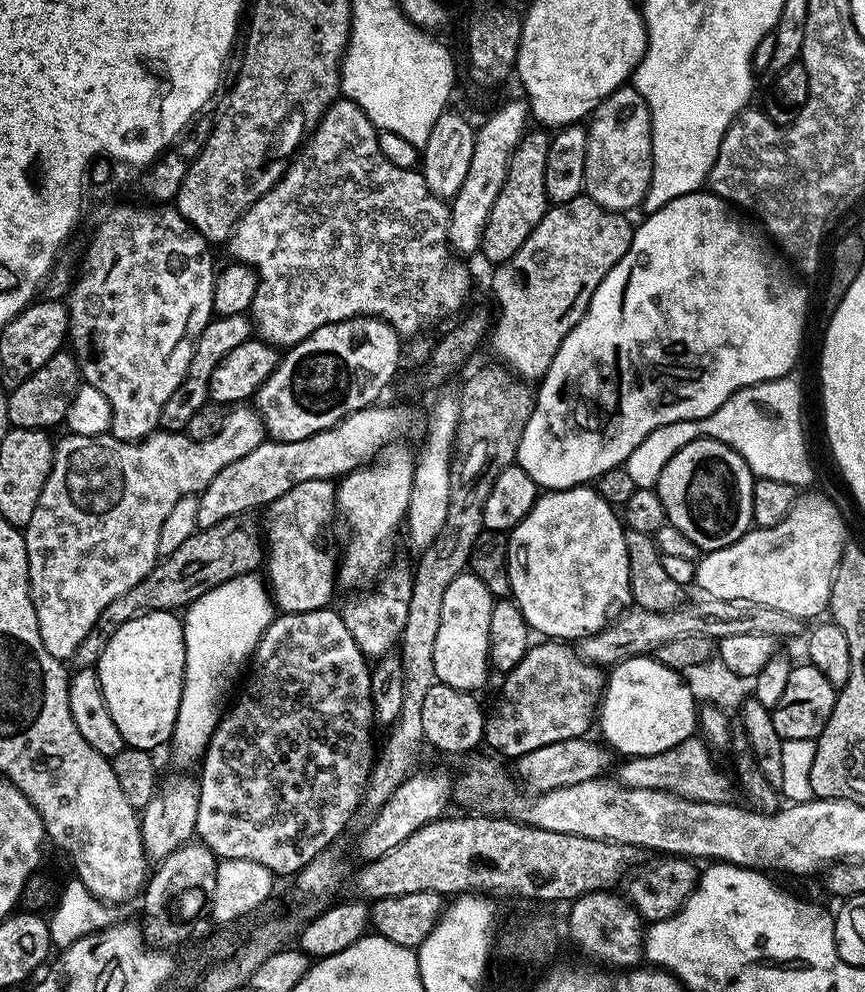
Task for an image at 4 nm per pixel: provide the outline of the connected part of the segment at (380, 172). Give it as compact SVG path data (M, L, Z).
M337 98L325 110L320 123L311 129L306 143L297 151L294 159L284 171L284 177L266 194L262 194L262 198L258 198L258 202L254 202L254 206L250 206L250 210L246 210L246 214L236 223L236 228L232 231L226 248L232 251L233 261L253 268L256 272L256 293L252 299L250 319L254 325L255 335L265 340L267 344L291 346L302 342L310 334L314 334L314 330L322 326L343 320L353 320L356 316L375 316L378 320L385 320L395 332L400 333L401 337L412 338L419 333L416 331L423 324L428 324L431 320L440 320L443 316L448 316L463 306L472 280L468 277L467 266L464 265L467 263L457 258L452 249L448 247L449 205L429 190L424 181L423 171L416 169L415 172L412 168L399 168L398 165L391 164L384 157L383 150L380 149L379 138L381 139L378 130L372 125L370 118L366 118L364 111L353 100Z

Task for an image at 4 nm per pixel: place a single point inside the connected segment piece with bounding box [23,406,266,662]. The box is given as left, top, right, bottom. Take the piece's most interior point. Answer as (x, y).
(94, 533)

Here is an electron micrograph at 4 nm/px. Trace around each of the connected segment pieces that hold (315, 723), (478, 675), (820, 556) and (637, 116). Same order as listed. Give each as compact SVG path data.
M331 607L310 610L309 612L286 612L277 615L272 624L262 634L258 646L254 650L251 661L243 677L244 689L240 697L220 717L212 737L208 739L208 746L202 753L204 765L200 768L198 783L200 797L198 798L198 822L195 835L199 843L212 851L220 860L242 858L250 862L258 862L266 866L277 877L288 876L306 867L310 861L325 851L328 844L348 823L352 815L364 802L364 793L368 791L368 778L372 775L374 763L374 748L372 752L372 728L374 729L374 709L372 706L372 674L370 664L350 634L346 630L346 622L339 611L332 612Z
M465 570L450 582L442 594L442 618L438 622L438 638L434 638L434 670L436 679L454 690L475 693L488 680L490 661L490 614L494 598L486 586L470 570Z
M820 492L797 495L794 506L778 522L769 528L753 527L745 536L738 538L722 550L701 555L696 566L695 587L700 587L705 597L746 598L750 602L762 602L762 606L774 606L782 614L807 618L828 612L828 599L832 593L832 579L846 547L844 520L840 512Z
M634 86L617 88L596 107L587 129L584 192L612 212L639 209L652 184L652 115L642 94Z

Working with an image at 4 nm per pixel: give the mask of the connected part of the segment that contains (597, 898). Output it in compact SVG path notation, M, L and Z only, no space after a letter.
M612 890L587 892L585 896L579 896L578 899L571 901L569 908L572 909L568 912L568 932L572 935L573 942L580 947L582 955L597 960L592 962L608 970L631 970L641 963L644 955L646 924L627 899L623 895L615 896L616 894Z

